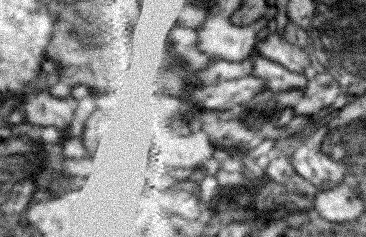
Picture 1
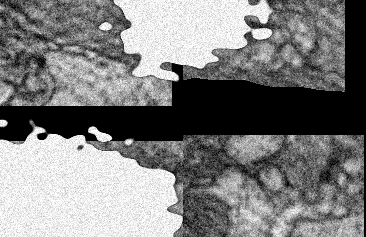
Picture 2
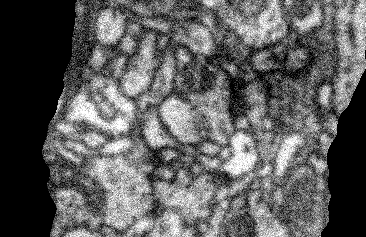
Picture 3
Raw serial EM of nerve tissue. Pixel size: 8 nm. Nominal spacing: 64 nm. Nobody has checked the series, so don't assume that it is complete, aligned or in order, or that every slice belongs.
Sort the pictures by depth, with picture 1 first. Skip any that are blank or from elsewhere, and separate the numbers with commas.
1, 3, 2

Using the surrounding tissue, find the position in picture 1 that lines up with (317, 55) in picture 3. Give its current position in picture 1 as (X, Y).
(305, 223)

